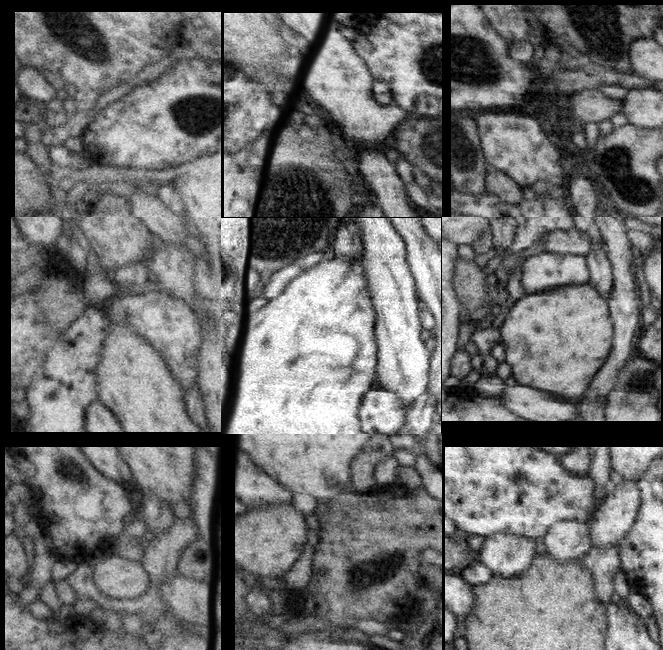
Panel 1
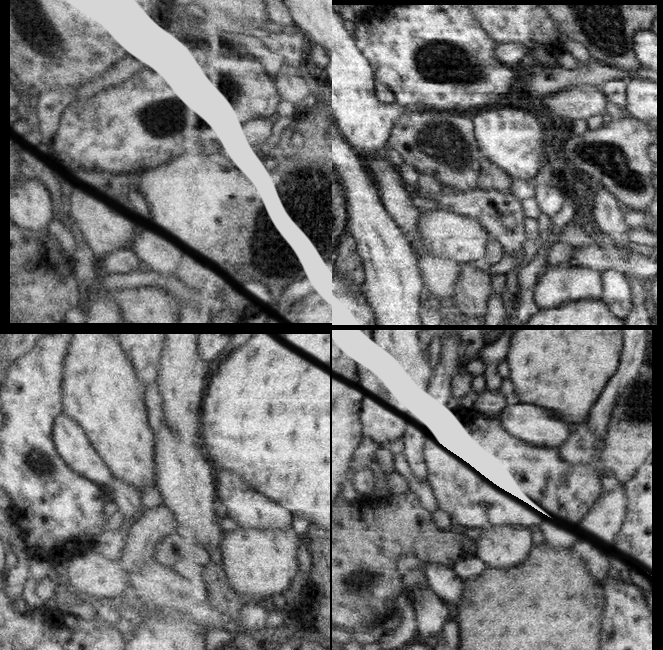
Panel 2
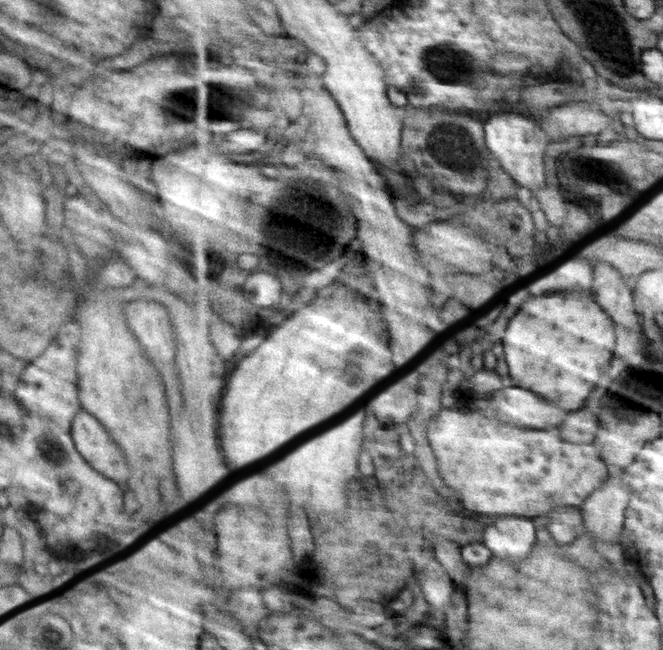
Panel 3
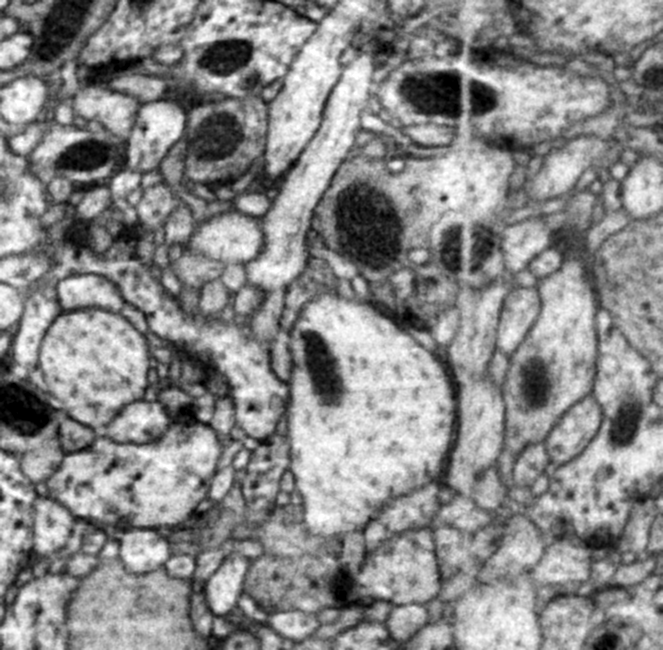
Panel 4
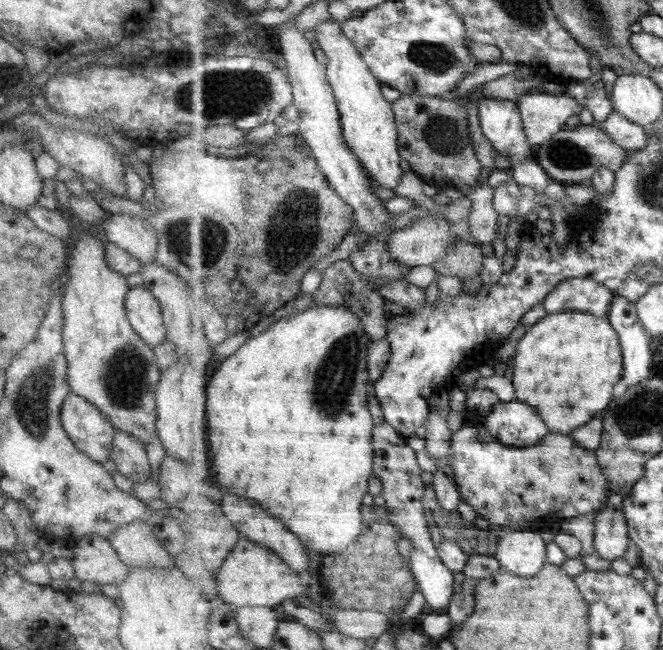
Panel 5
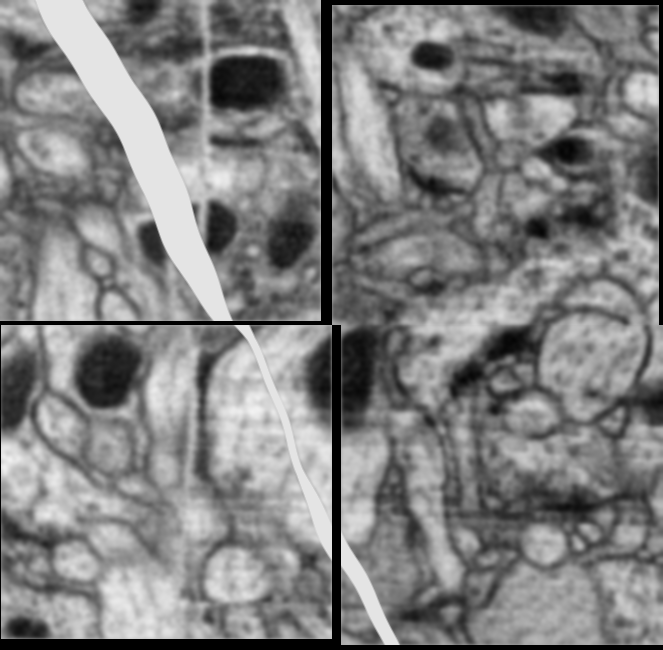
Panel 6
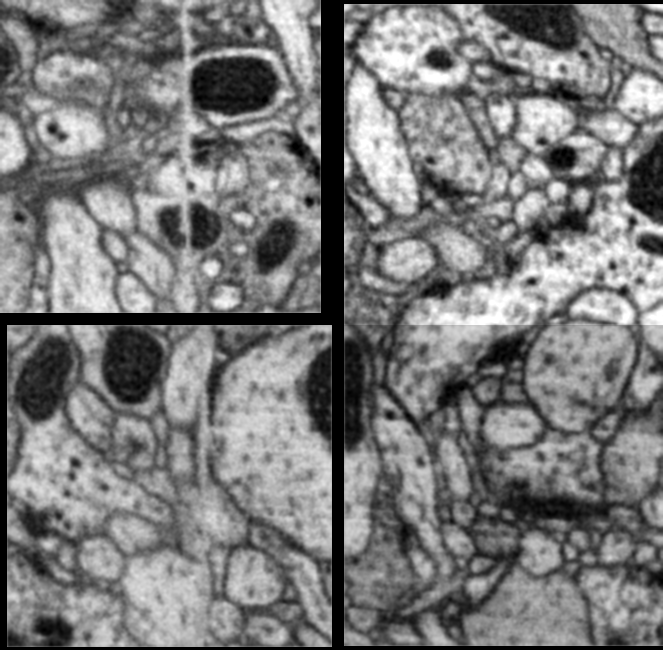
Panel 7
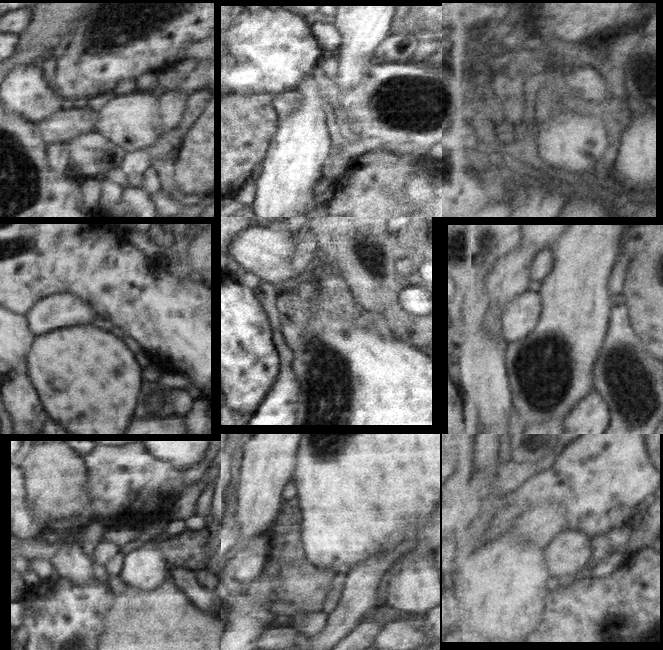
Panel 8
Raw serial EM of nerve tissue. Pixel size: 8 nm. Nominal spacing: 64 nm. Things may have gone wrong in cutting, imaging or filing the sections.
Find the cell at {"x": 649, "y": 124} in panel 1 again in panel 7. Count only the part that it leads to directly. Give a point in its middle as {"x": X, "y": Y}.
{"x": 645, "y": 96}

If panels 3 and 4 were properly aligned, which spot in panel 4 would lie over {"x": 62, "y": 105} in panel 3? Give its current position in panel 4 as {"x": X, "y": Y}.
{"x": 602, "y": 102}

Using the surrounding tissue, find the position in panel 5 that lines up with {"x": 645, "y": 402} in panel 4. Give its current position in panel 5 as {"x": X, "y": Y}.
{"x": 17, "y": 402}

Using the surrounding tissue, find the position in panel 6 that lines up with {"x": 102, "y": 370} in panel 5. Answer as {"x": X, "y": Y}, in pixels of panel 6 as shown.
{"x": 80, "y": 369}

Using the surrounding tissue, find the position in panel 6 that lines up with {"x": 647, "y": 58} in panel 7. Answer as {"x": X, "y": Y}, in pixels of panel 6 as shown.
{"x": 647, "y": 52}

